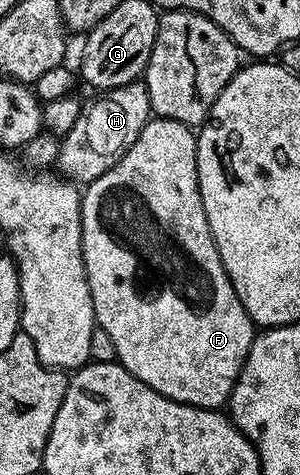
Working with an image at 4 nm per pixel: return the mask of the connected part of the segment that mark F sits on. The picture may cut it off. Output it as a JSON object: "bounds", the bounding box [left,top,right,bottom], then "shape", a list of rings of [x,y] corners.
{"bounds":[82,117,254,409],"shape":[[[165,117],[150,119],[142,135],[98,179],[83,190],[82,259],[99,329],[114,342],[116,361],[146,387],[200,409],[227,406],[254,336],[254,322],[242,307],[218,255],[202,207],[196,166],[197,134]]]}

